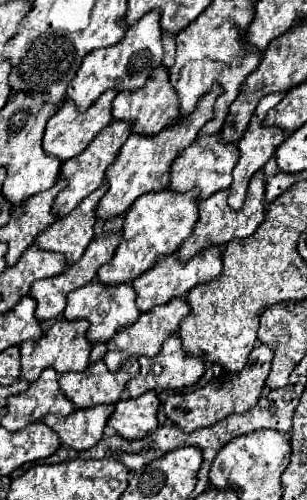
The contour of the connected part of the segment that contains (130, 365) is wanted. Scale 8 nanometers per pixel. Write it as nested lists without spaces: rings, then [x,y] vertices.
[[[137,357],[127,359],[123,367],[115,373],[111,373],[103,359],[97,363],[91,363],[81,373],[65,373],[59,377],[61,391],[67,395],[69,401],[77,409],[101,405],[101,403],[117,403],[121,399],[121,393],[127,385],[127,381],[139,373]]]

